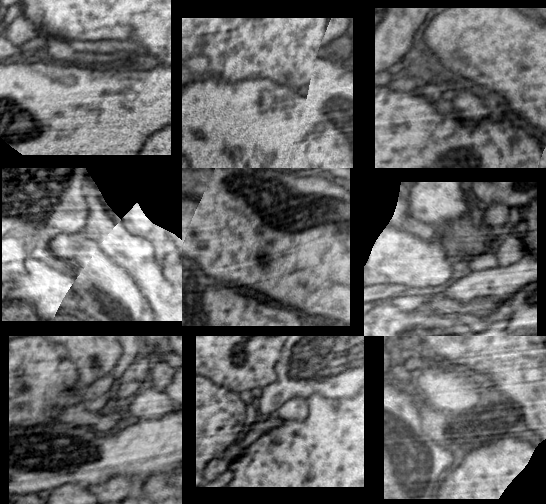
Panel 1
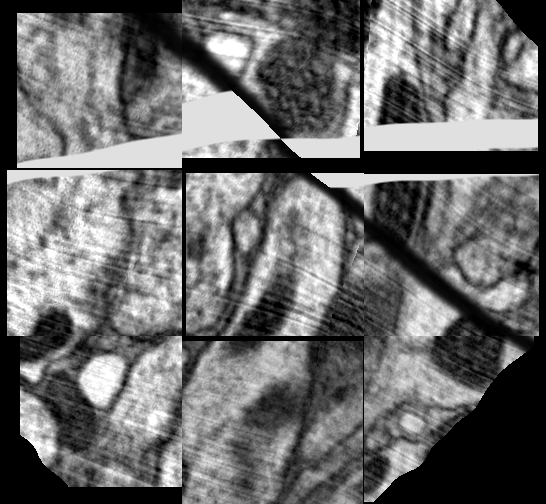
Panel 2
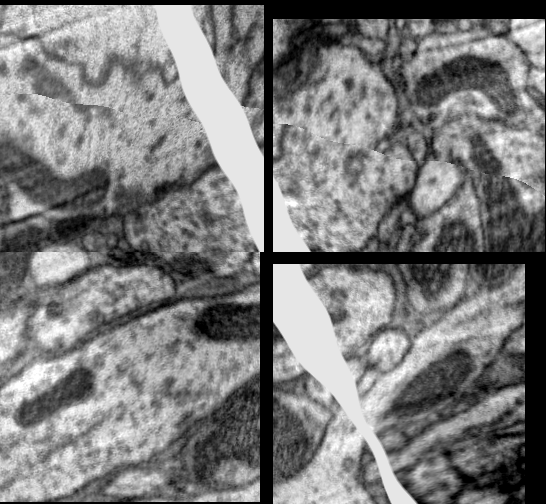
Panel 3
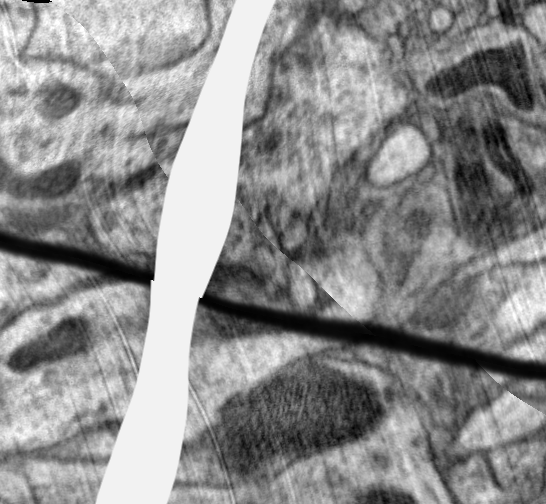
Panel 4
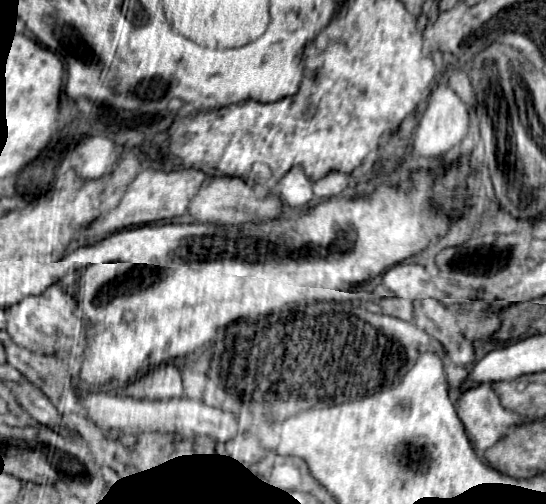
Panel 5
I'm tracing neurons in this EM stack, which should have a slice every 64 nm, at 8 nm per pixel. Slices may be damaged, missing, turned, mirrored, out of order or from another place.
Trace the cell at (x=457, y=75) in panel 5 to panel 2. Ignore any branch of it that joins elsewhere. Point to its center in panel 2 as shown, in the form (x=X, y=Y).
(x=291, y=88)

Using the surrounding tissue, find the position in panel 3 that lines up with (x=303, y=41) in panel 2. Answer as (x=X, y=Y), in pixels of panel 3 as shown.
(x=482, y=230)

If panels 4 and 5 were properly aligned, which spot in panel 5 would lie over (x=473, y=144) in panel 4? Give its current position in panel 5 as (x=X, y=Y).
(x=504, y=110)

